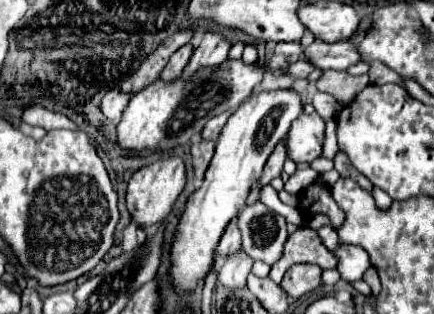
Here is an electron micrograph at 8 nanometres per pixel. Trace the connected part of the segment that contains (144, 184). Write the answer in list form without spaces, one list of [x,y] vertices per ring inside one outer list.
[[[178,156],[162,158],[158,162],[152,162],[150,166],[144,166],[138,172],[134,172],[128,182],[128,192],[126,192],[126,206],[128,206],[128,212],[130,212],[130,218],[134,220],[134,224],[138,228],[146,230],[150,226],[164,222],[164,218],[170,214],[178,194],[182,192],[184,184],[186,184],[184,162]]]

